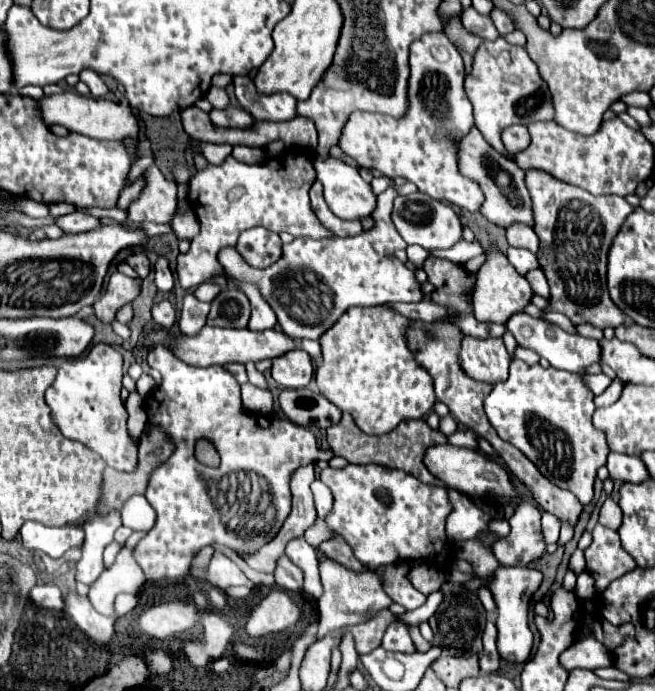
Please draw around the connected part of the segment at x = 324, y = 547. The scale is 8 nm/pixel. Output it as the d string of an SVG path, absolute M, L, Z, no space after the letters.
M333 535L331 539L323 541L319 545L319 549L329 557L329 559L335 559L337 563L343 563L345 567L351 567L353 571L363 571L365 567L351 555L351 549L347 547L347 543L343 541L343 537L339 535Z

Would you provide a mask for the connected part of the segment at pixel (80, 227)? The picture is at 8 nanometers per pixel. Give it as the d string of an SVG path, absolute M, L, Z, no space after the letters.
M73 211L69 215L61 215L55 219L55 223L65 231L65 233L85 233L95 227L99 227L99 219L85 215L81 211Z

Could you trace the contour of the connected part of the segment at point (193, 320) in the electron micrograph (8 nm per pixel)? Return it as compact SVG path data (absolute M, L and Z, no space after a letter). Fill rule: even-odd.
M187 293L183 299L183 309L181 309L181 317L179 317L179 331L183 335L197 335L201 331L201 327L205 327L207 323L207 315L209 315L211 305L199 301L193 293Z

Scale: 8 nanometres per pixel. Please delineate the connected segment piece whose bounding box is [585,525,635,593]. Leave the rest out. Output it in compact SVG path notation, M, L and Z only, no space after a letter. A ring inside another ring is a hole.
M603 525L593 529L593 543L585 551L585 559L585 571L595 579L597 593L601 593L613 579L635 569L635 561L631 555L627 555L627 551L623 551L617 531L611 531Z

